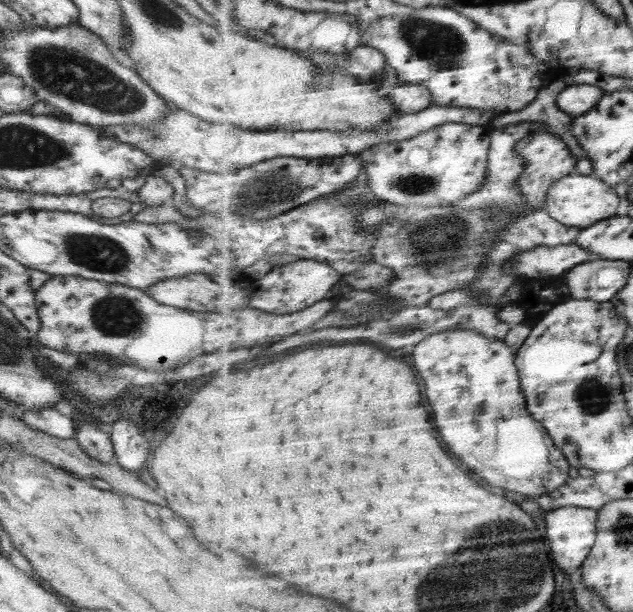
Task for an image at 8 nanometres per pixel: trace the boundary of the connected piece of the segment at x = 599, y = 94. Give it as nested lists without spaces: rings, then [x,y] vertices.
[[[593,84],[569,85],[557,97],[557,106],[570,117],[580,118],[594,110],[607,94]]]

